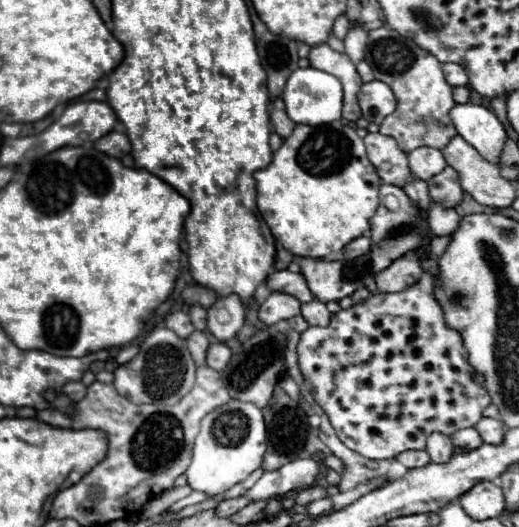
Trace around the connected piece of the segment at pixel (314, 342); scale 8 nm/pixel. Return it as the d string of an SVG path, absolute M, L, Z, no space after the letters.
M418 285L408 287L398 293L376 293L370 295L362 305L354 305L350 309L342 309L336 315L332 315L328 327L308 327L298 343L298 363L300 371L306 377L306 381L312 387L312 395L316 403L326 411L332 427L336 429L338 439L352 451L358 451L360 455L366 455L368 459L394 459L398 453L408 449L424 449L426 447L426 435L430 431L442 431L444 435L452 435L458 429L474 427L478 419L482 417L482 411L490 405L490 397L486 395L486 389L478 383L478 377L474 375L472 367L466 363L464 351L462 351L462 339L456 331L450 331L442 319L442 309L434 301L432 293L424 293Z

